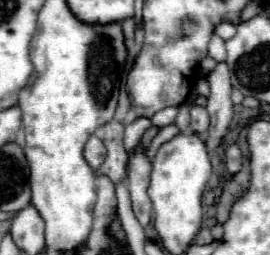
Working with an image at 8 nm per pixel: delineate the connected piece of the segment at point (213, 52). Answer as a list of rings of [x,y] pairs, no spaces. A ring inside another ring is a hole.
[[[212,37],[210,41],[210,49],[208,49],[208,55],[214,59],[214,61],[226,61],[226,53],[224,53],[224,41],[220,37]]]

